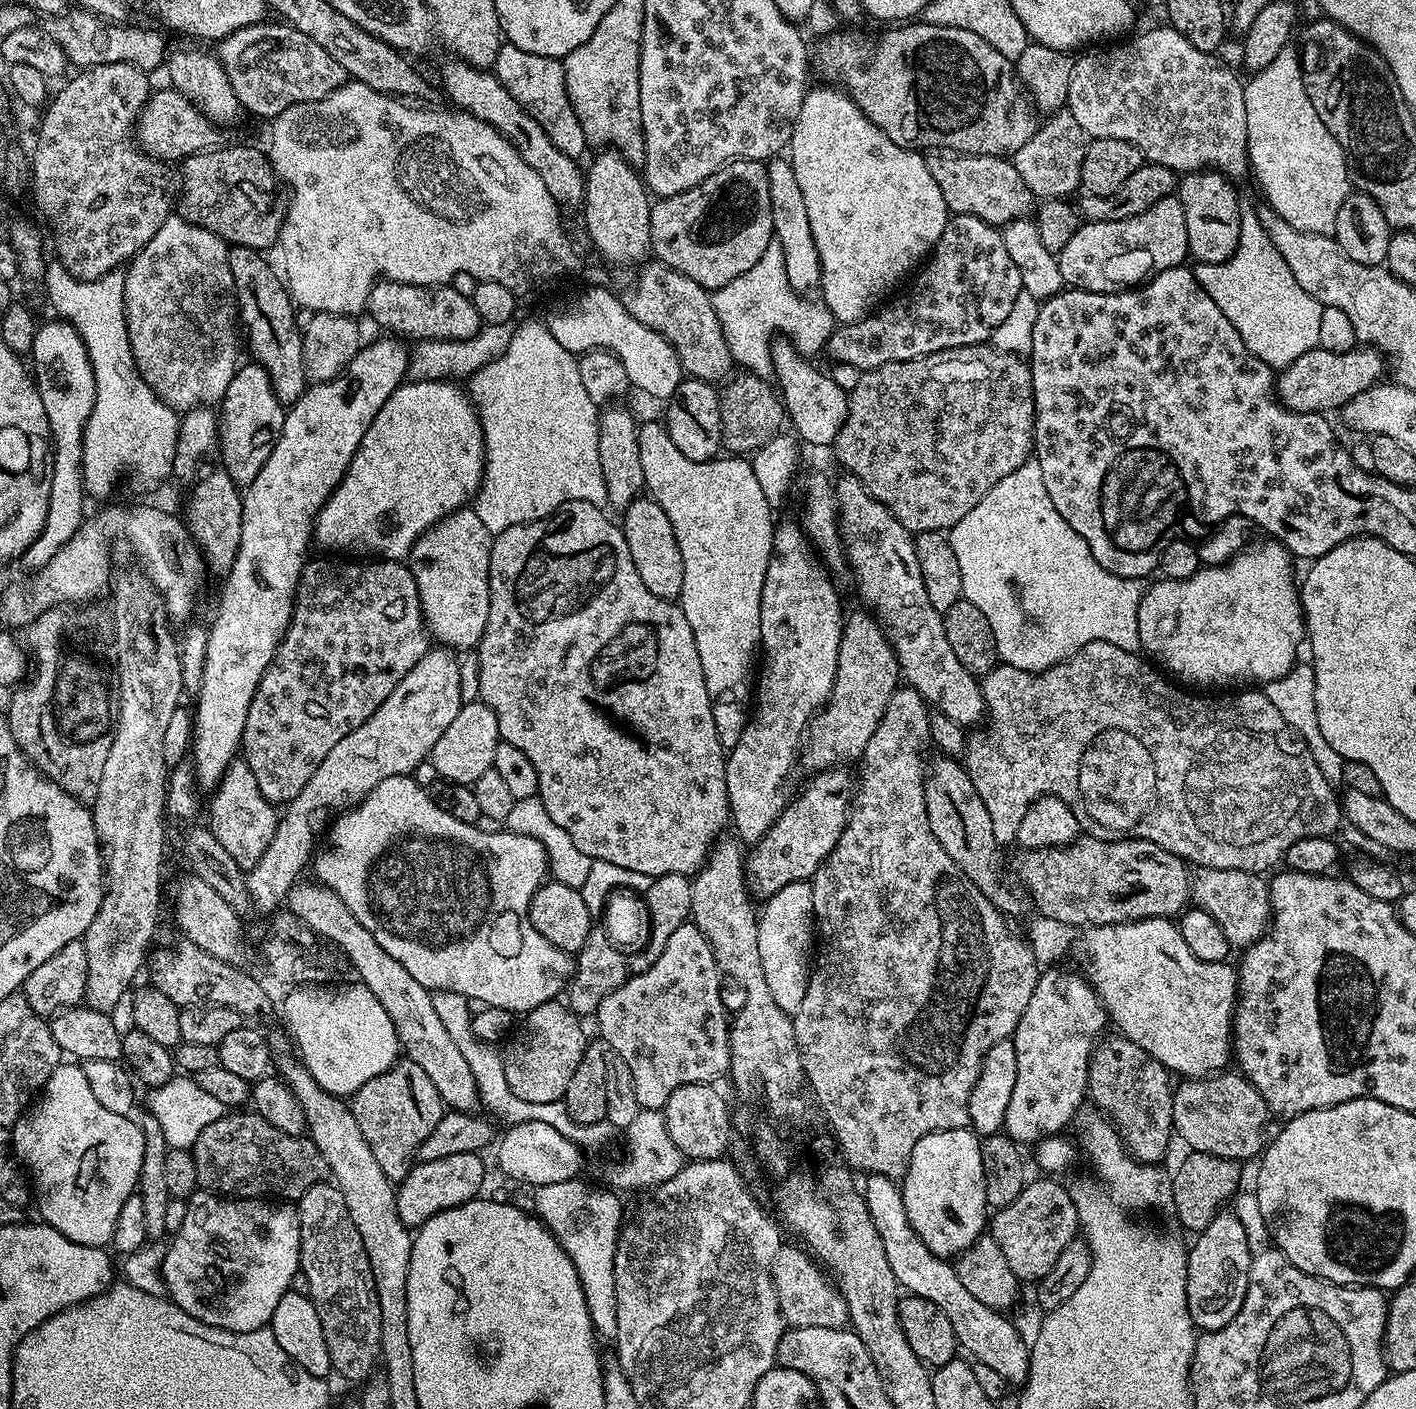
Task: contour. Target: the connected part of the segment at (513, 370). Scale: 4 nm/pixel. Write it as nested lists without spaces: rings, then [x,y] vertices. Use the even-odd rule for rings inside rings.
[[[547,323],[524,324],[517,327],[512,334],[512,341],[506,346],[501,356],[493,358],[488,364],[482,365],[470,377],[470,399],[476,405],[476,411],[480,417],[480,428],[484,431],[484,476],[480,479],[480,489],[474,497],[474,511],[478,518],[482,518],[482,526],[493,534],[506,530],[515,524],[528,524],[532,520],[542,520],[545,516],[551,516],[556,509],[571,500],[581,500],[601,506],[608,504],[606,494],[606,478],[602,478],[602,462],[598,462],[598,430],[600,429],[600,417],[598,405],[586,394],[586,386],[582,386],[582,374],[578,374],[578,360],[571,352],[567,352],[550,334]]]

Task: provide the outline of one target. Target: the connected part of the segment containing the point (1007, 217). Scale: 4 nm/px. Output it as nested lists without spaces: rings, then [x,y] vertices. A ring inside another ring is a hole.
[[[932,154],[927,161],[934,182],[938,182],[938,190],[942,190],[949,213],[982,218],[987,224],[1003,226],[1012,220],[1027,217],[1033,211],[1034,195],[1011,159],[1002,156]]]

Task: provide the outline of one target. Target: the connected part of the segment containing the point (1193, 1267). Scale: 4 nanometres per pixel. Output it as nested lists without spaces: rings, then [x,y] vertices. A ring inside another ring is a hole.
[[[1221,1210],[1195,1240],[1196,1245],[1188,1248],[1186,1302],[1197,1329],[1213,1332],[1226,1327],[1238,1314],[1242,1298],[1246,1298],[1253,1254],[1247,1246],[1246,1230],[1232,1210]]]

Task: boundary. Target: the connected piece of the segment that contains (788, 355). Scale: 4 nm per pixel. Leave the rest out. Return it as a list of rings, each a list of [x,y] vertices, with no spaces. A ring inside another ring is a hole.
[[[780,338],[772,346],[774,380],[784,401],[787,419],[796,427],[795,435],[808,444],[831,445],[848,413],[848,392],[839,388],[831,375],[819,372],[801,356],[787,339]]]

